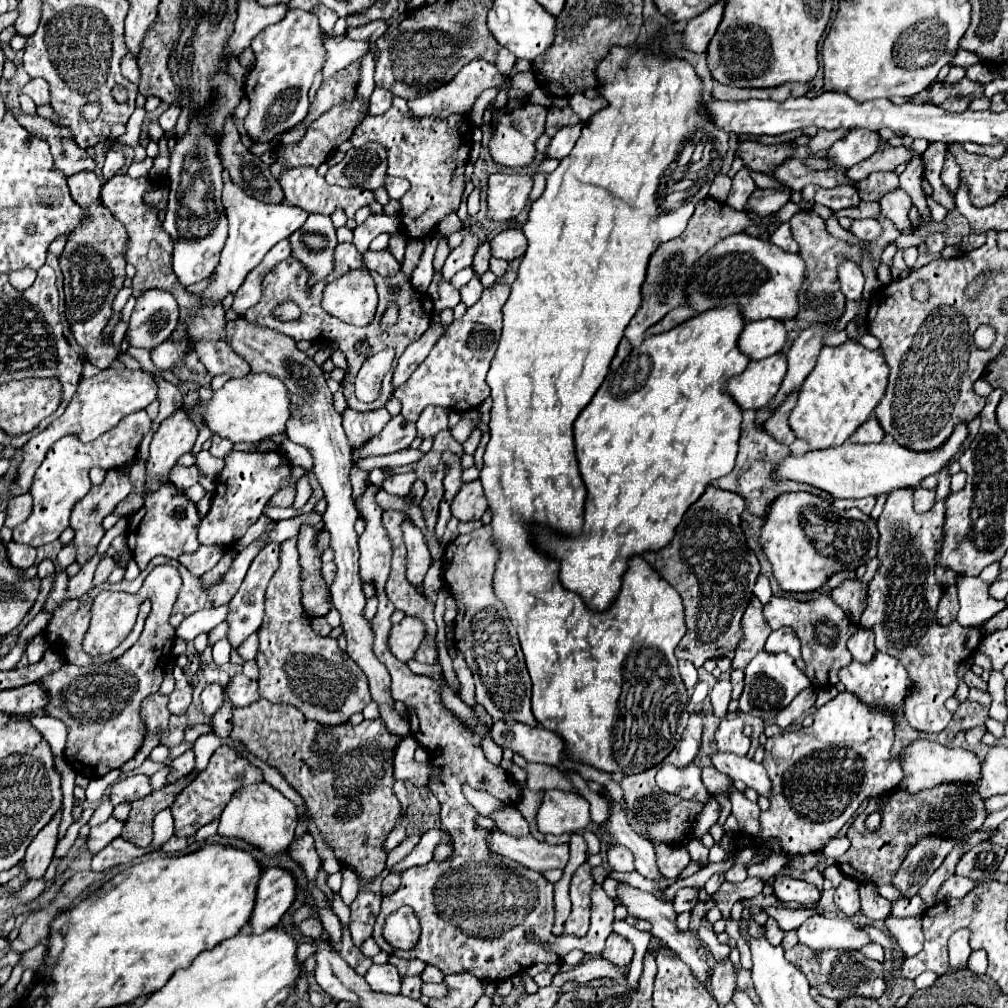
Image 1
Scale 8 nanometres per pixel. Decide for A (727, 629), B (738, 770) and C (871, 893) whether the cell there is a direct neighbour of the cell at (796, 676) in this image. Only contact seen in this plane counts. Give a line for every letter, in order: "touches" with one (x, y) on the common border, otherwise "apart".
A: apart
B: apart
C: apart

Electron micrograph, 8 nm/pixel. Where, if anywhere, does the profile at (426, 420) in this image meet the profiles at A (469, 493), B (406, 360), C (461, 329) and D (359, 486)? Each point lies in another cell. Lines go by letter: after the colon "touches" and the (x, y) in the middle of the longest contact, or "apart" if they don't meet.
A: apart
B: apart
C: touches (432, 405)
D: apart

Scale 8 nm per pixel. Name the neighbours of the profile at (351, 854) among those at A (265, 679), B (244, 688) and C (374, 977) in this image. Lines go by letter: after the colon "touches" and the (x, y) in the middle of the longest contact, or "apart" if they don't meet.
A: touches (302, 713)
B: touches (247, 704)
C: apart

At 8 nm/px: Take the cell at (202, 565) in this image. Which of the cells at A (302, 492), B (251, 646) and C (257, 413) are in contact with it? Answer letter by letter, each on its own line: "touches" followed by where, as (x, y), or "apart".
A: apart
B: apart
C: apart

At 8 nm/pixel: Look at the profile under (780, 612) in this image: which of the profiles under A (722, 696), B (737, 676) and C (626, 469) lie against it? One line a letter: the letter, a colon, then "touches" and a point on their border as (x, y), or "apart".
A: apart
B: apart
C: apart

